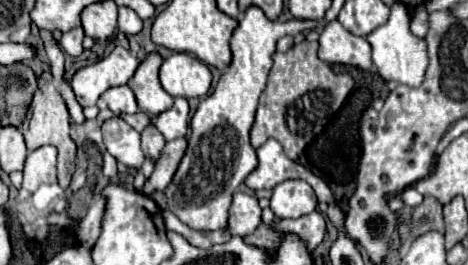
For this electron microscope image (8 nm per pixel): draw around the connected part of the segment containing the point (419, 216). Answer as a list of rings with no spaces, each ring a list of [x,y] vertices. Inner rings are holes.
[[[426,196],[424,202],[414,208],[412,224],[400,224],[402,244],[406,244],[412,238],[416,238],[424,232],[430,232],[430,230],[444,232],[444,218],[442,218],[442,204],[436,198]]]

